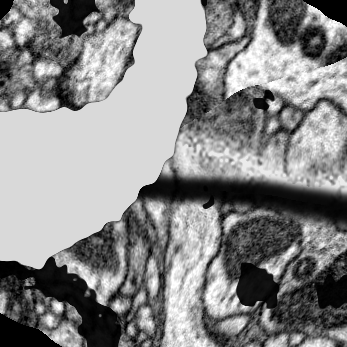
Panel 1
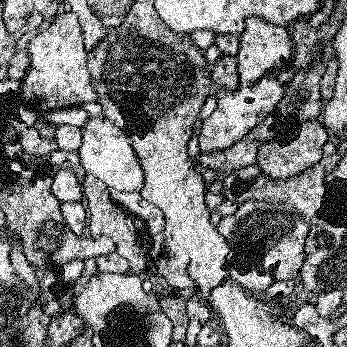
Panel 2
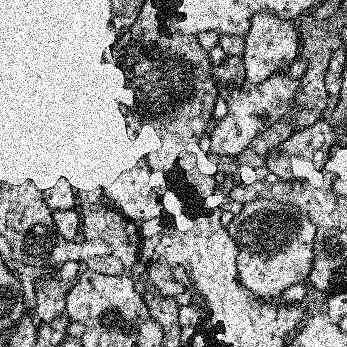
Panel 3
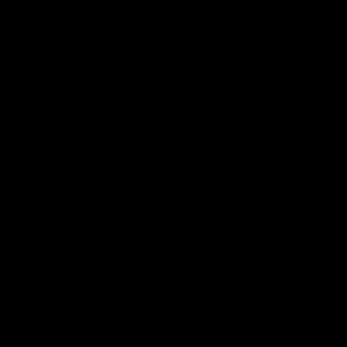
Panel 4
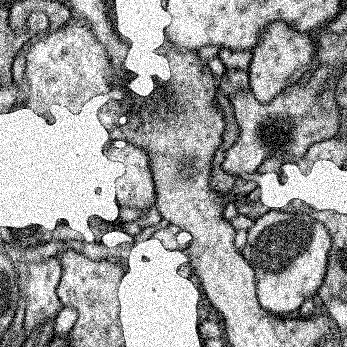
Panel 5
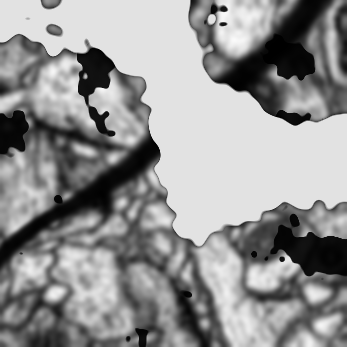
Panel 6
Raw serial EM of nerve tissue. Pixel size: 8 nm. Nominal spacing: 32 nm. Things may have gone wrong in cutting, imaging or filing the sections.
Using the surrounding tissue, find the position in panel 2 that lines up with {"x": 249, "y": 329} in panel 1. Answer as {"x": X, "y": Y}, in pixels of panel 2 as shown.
{"x": 298, "y": 292}

